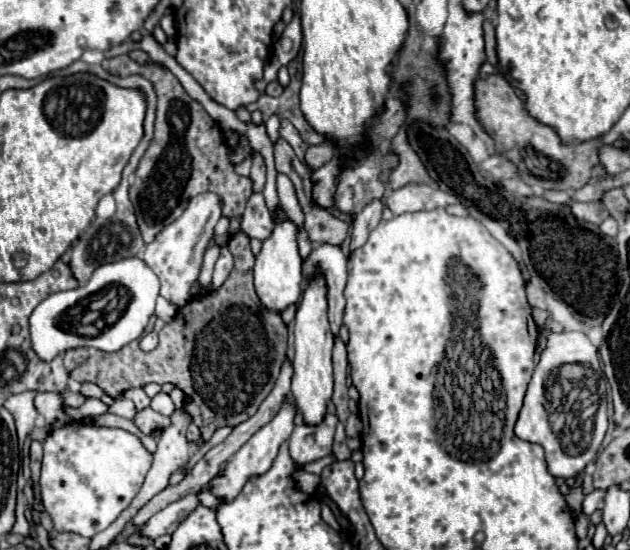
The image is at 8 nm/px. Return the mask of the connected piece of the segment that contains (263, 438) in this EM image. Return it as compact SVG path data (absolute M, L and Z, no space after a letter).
M286 397L286 401L284 401L282 409L278 411L278 415L276 415L268 425L264 425L260 431L256 431L256 433L238 449L238 453L234 453L234 457L222 467L222 471L210 481L210 485L208 485L208 487L210 487L210 493L216 495L220 501L230 503L230 501L236 499L236 495L242 491L244 483L246 483L250 477L264 475L264 473L272 467L272 463L274 463L276 455L278 455L280 443L290 437L292 427L294 427L294 423L292 423L294 415L296 415L296 407L292 405L290 397Z

